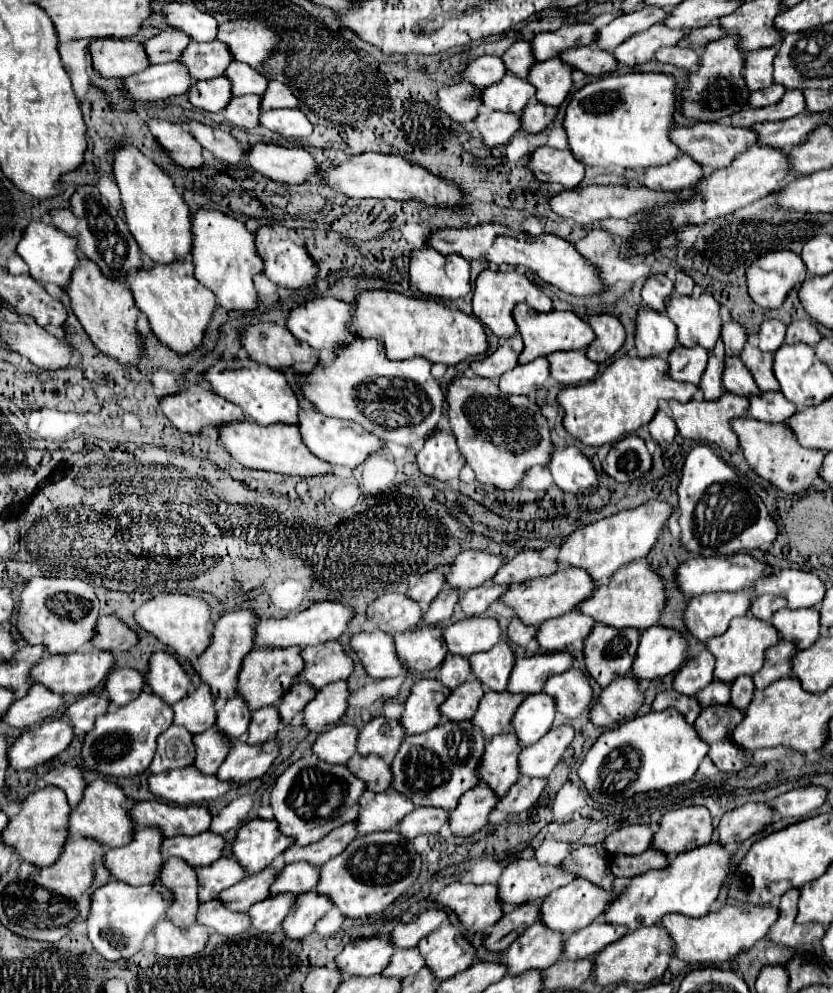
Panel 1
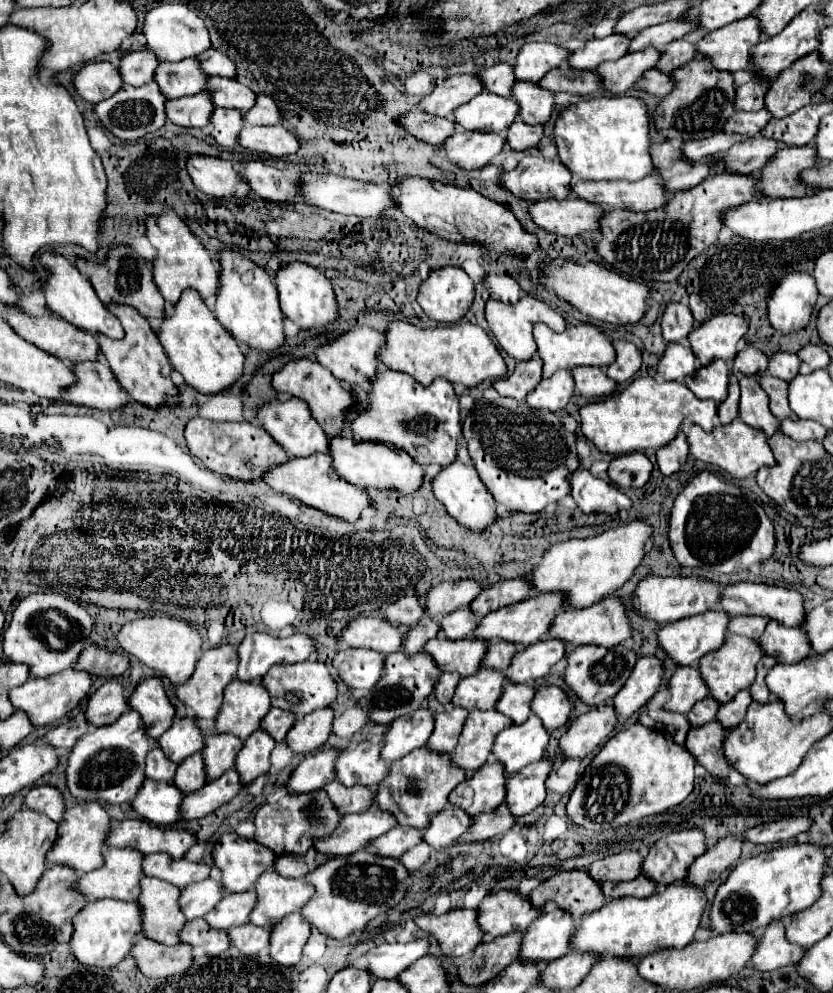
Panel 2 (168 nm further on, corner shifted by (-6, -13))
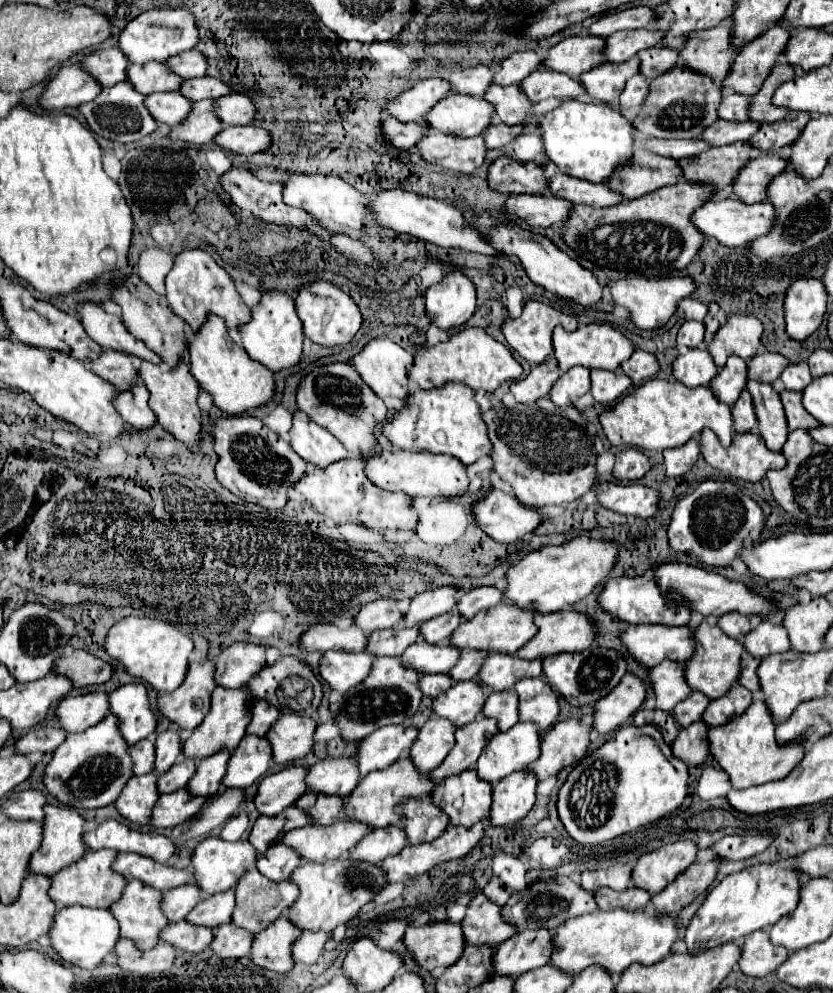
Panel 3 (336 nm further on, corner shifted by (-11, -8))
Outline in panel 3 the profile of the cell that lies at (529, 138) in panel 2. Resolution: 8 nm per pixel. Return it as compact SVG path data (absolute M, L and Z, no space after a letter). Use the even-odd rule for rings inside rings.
M494 123L492 127L488 127L488 131L482 133L484 145L486 145L486 149L500 149L500 147L508 145L520 131L522 131L522 125L508 127L504 123Z

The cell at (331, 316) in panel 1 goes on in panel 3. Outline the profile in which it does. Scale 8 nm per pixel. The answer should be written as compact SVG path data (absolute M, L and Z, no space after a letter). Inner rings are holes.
M378 337L352 359L352 367L380 399L396 397L404 401L412 393L408 385L408 367L412 367L412 361L414 357L400 345Z

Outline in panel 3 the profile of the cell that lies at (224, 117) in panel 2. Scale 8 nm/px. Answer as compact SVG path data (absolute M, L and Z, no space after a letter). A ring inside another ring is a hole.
M210 99L192 101L192 109L186 119L170 129L172 141L184 141L190 145L206 145L214 139L214 135L222 129L220 119L212 113L214 103Z

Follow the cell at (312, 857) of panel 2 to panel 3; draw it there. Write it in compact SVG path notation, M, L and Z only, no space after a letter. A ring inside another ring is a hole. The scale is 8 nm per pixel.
M276 843L276 847L268 847L264 855L258 855L256 869L272 881L286 881L300 861L302 859L290 847Z

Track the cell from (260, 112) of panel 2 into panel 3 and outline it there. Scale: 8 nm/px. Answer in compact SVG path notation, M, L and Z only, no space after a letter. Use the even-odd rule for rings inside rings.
M232 93L214 99L214 115L224 125L250 125L254 119L254 105L248 95Z

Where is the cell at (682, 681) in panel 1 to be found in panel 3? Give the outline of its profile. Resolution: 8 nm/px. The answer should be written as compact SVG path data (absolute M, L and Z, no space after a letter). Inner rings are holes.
M664 661L648 669L648 681L656 697L656 709L672 711L676 703L686 699L692 689L684 683L684 665L674 661Z

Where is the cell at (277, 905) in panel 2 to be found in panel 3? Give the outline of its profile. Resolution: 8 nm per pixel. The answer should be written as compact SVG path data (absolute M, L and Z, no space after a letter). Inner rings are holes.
M252 869L240 877L240 883L236 883L234 893L236 893L236 907L232 913L232 923L250 933L258 933L264 927L268 927L274 919L278 919L282 913L286 913L286 909L298 899L300 891L290 881L274 883L274 881L266 879L262 873L258 873L256 869Z

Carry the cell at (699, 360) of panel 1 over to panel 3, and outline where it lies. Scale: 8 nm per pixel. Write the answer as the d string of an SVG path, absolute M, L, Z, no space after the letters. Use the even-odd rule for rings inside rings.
M732 355L732 357L728 357L726 367L714 377L710 389L716 395L716 399L720 399L728 405L734 405L736 399L740 397L742 389L746 387L746 379L748 379L746 363L740 357Z

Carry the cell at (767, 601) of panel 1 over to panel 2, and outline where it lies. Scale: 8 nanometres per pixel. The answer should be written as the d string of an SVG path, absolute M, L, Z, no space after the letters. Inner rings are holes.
M737 616L737 618L731 618L729 632L757 640L763 634L763 628L767 624L769 620L765 616Z

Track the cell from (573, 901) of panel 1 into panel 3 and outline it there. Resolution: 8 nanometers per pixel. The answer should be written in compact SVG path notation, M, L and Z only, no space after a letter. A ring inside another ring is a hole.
M542 929L520 931L496 947L492 955L494 975L518 977L526 971L548 965L550 955L550 937L542 937Z

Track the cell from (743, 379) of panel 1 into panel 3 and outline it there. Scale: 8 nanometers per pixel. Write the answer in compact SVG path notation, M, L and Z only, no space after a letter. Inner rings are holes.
M748 381L748 391L754 399L754 409L758 417L758 431L764 437L768 449L782 451L782 445L788 437L788 425L780 395L772 389L770 383Z

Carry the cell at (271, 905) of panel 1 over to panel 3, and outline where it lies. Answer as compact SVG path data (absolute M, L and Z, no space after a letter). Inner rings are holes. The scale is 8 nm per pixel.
M226 923L224 927L218 927L218 931L214 933L210 949L220 959L240 959L250 953L252 941L252 933L244 931L242 927L234 927L232 923Z

